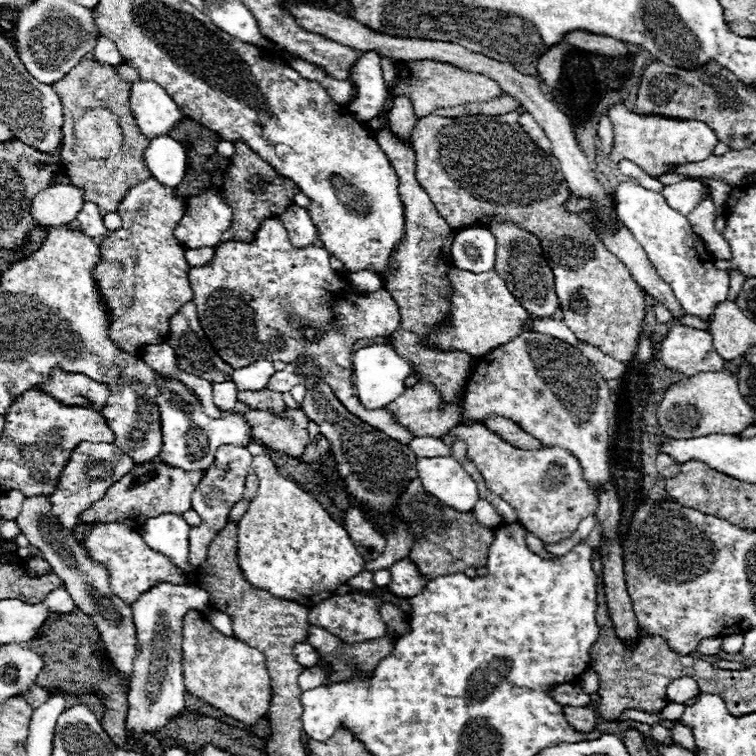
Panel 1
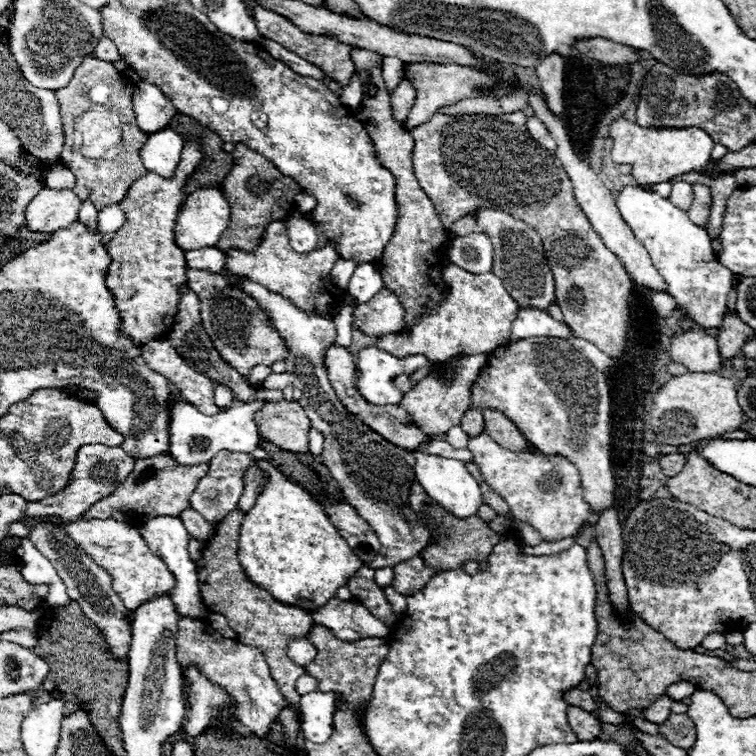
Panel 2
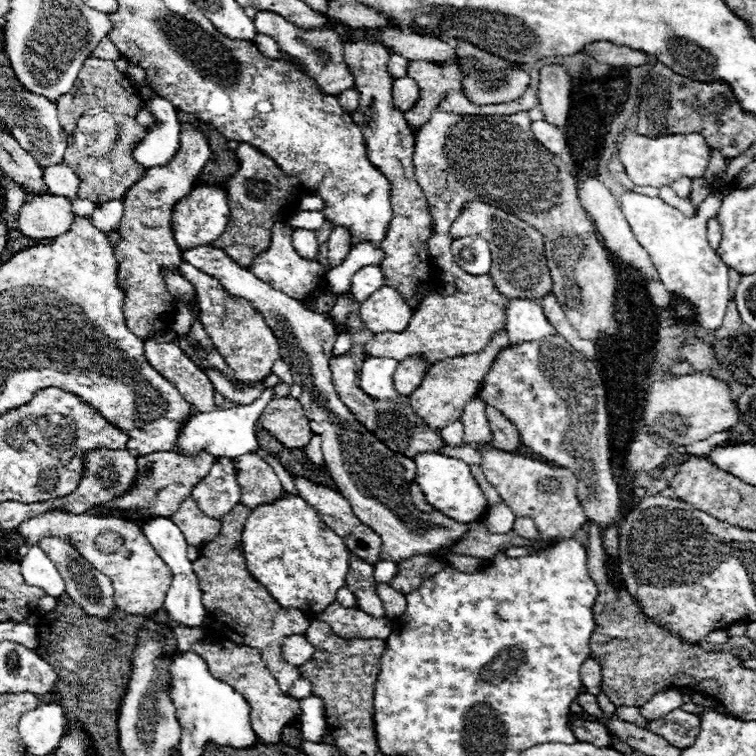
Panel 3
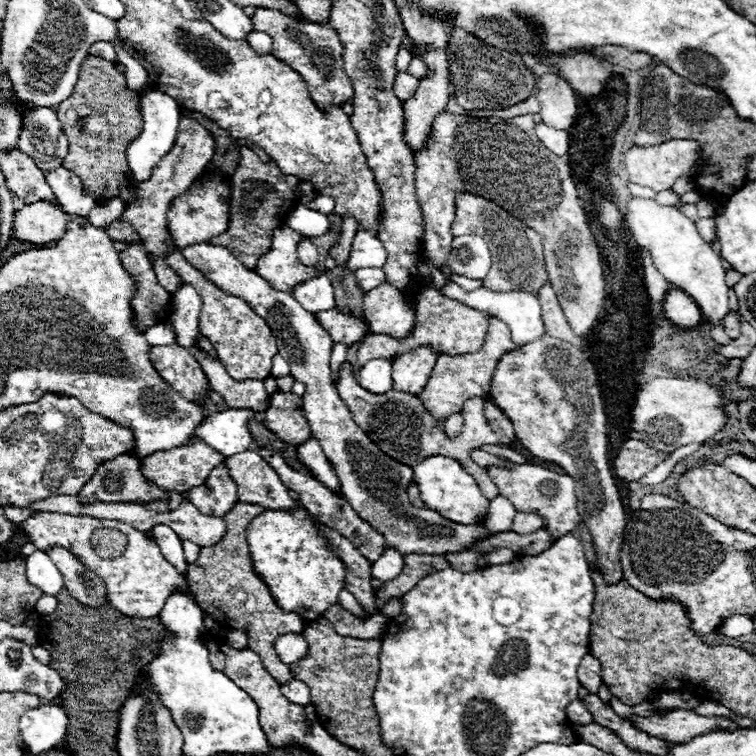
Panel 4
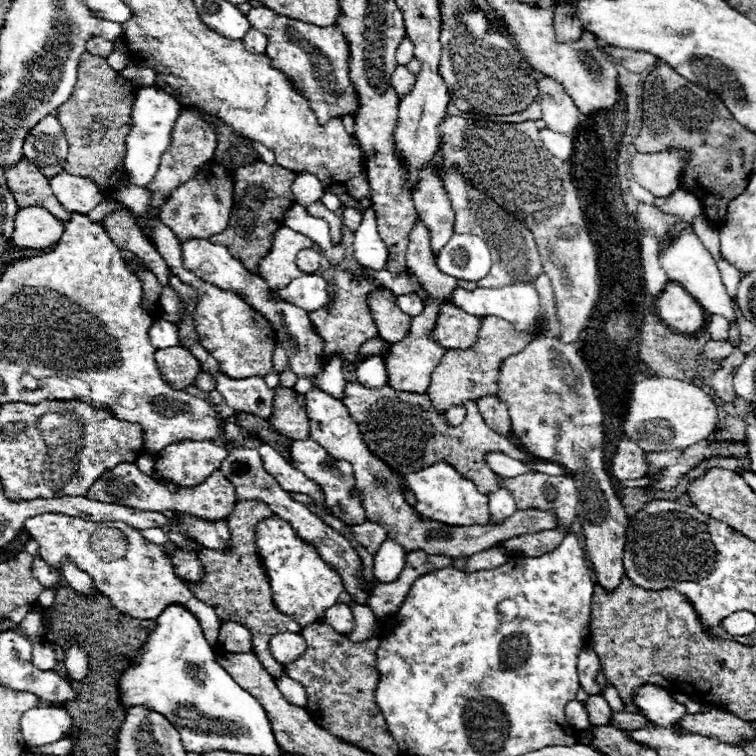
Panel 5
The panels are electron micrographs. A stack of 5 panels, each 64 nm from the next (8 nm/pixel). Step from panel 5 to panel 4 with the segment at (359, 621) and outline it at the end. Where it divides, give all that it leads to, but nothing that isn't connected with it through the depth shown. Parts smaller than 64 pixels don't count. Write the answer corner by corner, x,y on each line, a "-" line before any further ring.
342,590
342,592
340,592
340,596
338,596
338,604
344,606
348,612
352,612
352,614
356,614
356,616
366,616
366,618
370,616
368,612
364,612
364,608
356,602
356,598
354,598
348,590

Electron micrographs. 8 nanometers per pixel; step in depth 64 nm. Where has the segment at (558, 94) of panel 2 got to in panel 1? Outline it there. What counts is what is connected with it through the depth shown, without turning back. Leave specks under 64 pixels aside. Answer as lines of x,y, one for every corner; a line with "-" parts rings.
556,44
556,46
550,46
550,50
546,50
542,54
542,58
538,58
538,72
540,72
540,78
544,78
544,82
548,86
554,86
560,78
560,72
562,72
562,62
564,62
564,50
562,50
562,44

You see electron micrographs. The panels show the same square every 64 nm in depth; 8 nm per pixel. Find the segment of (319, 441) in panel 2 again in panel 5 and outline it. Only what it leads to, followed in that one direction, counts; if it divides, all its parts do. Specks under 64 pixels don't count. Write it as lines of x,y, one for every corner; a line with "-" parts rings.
294,440
292,446
290,446
290,456
292,456
292,464
302,470
310,480
314,480
316,484
322,486
324,490
324,496
326,496
326,504
332,508
334,514
342,514
342,518
348,522
348,524
362,524
366,522
366,514
364,514
364,508
360,504
358,498
350,496
348,490
352,488
354,480
352,480
352,468
348,462
340,462
340,460
334,460
318,442
314,440

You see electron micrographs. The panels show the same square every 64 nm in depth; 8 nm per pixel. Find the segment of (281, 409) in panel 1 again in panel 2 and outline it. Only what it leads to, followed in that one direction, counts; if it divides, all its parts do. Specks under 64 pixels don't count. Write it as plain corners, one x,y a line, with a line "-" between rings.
184,290
182,292
182,300
178,304
178,312
174,316
174,326
168,334
168,342
174,344
174,348
178,348
178,354
182,356
182,360
186,360
190,364
190,368
198,368
198,372
202,372
204,376
210,376
210,380
218,382
218,384
226,384
234,390
236,398
242,402
254,402
254,400
266,400
266,402
278,402
280,400
280,390
266,390
266,388
250,388
246,382
242,382
240,374
222,360
222,356
216,352
212,340
208,338
208,334
202,328
200,322
200,302
196,298
196,294
192,290

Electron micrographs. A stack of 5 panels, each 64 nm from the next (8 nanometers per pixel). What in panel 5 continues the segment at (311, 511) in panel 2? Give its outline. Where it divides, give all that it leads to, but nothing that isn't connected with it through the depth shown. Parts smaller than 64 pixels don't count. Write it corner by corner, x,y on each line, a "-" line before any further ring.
280,516
258,522
255,541
272,586
274,606
282,614
288,614
300,626
306,626
320,620
324,616
324,610
338,602
338,596
344,590
342,576
320,558
318,550
312,544
296,536
290,522

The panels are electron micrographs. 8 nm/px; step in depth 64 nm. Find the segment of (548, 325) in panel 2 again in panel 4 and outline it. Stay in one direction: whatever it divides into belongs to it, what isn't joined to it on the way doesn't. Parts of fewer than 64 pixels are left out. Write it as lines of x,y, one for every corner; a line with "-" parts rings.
454,282
446,284
446,288
442,288
440,292
446,298
462,300
462,302
474,306
474,308
480,308
480,310
486,310
486,312
492,312
494,316
498,316
502,322
508,324
510,336
512,336
512,340
518,346
530,342
530,340
538,340
540,336
546,334
544,320
542,320
542,312
540,312
540,302
538,302
538,296
534,296
534,294
528,294
528,292
506,292
506,294
500,294
500,292
492,292
488,288
480,288
476,292
466,292
464,288
460,288

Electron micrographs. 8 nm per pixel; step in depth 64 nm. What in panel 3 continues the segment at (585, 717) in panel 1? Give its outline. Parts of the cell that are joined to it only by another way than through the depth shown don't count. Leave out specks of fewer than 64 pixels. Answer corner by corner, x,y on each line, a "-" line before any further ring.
570,714
570,728
578,740
586,740
596,746
610,746
610,734
606,726
596,720
584,720
580,716

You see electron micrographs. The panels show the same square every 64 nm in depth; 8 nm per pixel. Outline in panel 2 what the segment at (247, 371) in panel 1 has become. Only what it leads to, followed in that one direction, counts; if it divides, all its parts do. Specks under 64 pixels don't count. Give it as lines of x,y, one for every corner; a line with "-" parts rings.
258,364
258,366
254,366
254,368
250,370
250,374
248,374
248,376
242,376
242,378
246,380
246,384
248,384
248,386
252,386
252,388
260,388
260,386
264,384
266,376
270,376
270,374
272,374
272,368
270,368
270,366

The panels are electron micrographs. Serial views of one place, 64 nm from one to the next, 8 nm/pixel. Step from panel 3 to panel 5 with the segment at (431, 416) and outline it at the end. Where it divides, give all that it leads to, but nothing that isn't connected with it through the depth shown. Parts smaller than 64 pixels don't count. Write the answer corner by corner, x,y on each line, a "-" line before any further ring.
484,316
476,346
470,350
448,350
446,356
442,356
436,370
432,372
426,396
430,396
430,402
434,404
434,408
438,408
438,412
446,412
448,408
466,404
468,400
478,400
482,396
496,394
498,392
496,378
502,360
510,354
518,354
520,350
524,350
524,346
530,340
532,340
530,336
518,336
510,322
498,316

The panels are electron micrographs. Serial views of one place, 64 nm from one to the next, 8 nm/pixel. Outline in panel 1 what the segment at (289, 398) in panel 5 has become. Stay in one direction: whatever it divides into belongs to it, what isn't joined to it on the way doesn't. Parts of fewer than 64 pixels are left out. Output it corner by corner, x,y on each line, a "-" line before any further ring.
250,410
250,412
246,412
246,422
250,424
250,436
254,436
254,442
258,440
262,446
266,446
274,452
282,452
286,456
298,458
308,444
308,432
306,432
308,418
302,410
288,410
286,418
276,418
272,414
268,414
266,410

